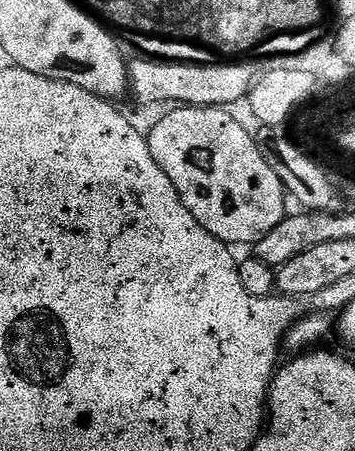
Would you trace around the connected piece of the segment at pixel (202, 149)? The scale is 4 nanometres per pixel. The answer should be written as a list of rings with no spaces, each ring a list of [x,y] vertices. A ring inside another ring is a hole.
[[[175,106],[168,116],[163,116],[147,136],[147,145],[153,154],[153,162],[169,174],[169,182],[177,190],[181,202],[209,230],[209,234],[217,237],[222,244],[248,244],[254,246],[263,236],[269,234],[288,215],[287,202],[289,196],[284,184],[273,172],[271,166],[262,156],[256,144],[256,137],[241,128],[227,113],[226,107],[193,108],[190,106]]]

